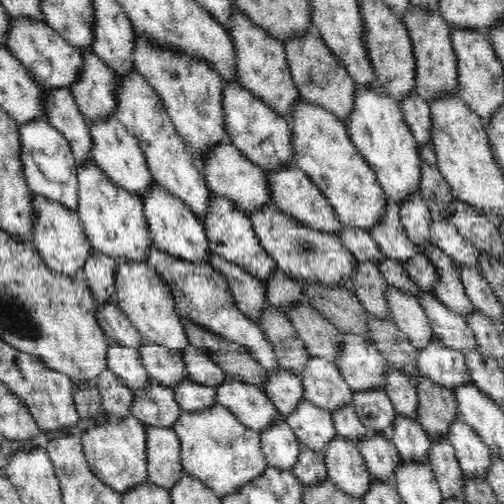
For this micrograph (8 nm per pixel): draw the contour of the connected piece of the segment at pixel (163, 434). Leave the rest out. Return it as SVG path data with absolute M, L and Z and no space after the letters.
M146 425L146 454L148 482L170 491L184 473L180 458L180 439L176 431Z

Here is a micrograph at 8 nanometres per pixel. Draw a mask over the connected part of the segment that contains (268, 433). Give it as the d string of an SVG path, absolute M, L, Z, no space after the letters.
M278 418L274 424L264 428L260 438L268 466L292 471L300 456L300 441L286 419Z

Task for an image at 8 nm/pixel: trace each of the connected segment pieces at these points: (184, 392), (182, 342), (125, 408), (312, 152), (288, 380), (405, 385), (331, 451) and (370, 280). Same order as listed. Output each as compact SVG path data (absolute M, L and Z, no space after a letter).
M188 378L174 389L174 397L182 410L198 412L216 404L216 391L210 386L200 385Z
M116 259L115 280L117 306L131 320L146 341L172 350L182 351L190 341L180 315L177 313L172 290L147 263Z
M106 368L105 372L101 373L98 390L100 391L100 395L102 395L102 404L103 410L108 414L115 415L119 420L122 418L126 418L126 416L132 415L132 411L130 411L130 406L132 406L132 400L134 400L134 394L130 390L130 388L126 387L122 380L116 374Z
M302 98L288 114L292 129L294 161L314 184L327 196L343 226L370 230L380 224L386 214L387 194L382 189L376 173L350 139L346 125L336 115L321 106L310 104Z
M284 368L280 369L276 373L270 371L264 393L272 399L276 409L286 416L292 414L306 398L300 376Z
M388 364L385 392L390 397L397 414L418 421L418 391L416 382L406 373Z
M336 434L332 442L328 442L324 460L329 479L340 492L354 498L364 498L374 478L368 472L356 442L350 442Z
M360 260L356 275L348 288L355 293L370 315L378 319L393 318L386 296L389 285L378 264L372 260Z

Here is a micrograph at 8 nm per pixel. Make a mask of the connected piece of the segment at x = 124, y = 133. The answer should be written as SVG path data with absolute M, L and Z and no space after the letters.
M102 118L102 120L88 121L90 135L92 135L92 159L110 177L114 185L125 188L138 197L144 196L155 180L148 169L146 155L140 148L140 141L128 132L128 129L118 120Z

